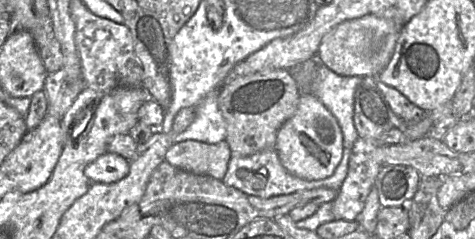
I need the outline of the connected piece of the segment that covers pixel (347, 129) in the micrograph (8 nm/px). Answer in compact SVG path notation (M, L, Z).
M318 62L316 76L309 90L334 115L342 130L344 148L350 151L359 137L353 115L355 91L362 78L338 75Z

